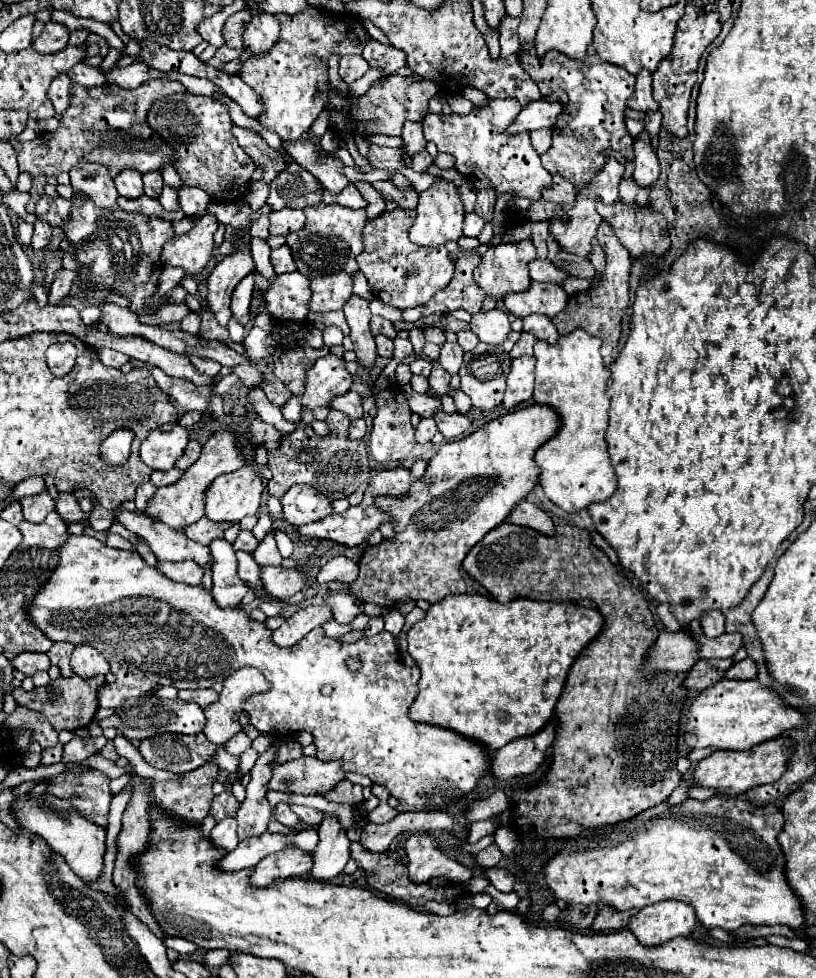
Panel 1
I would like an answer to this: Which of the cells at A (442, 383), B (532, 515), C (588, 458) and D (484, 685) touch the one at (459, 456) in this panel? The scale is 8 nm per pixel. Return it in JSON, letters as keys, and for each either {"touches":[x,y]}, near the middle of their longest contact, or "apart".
{"A":"apart","B":{"touches":[516,505]},"C":{"touches":[545,440]},"D":{"touches":[448,594]}}

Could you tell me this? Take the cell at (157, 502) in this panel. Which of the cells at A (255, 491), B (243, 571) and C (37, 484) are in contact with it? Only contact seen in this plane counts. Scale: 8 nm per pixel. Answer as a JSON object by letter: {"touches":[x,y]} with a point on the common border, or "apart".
{"A":{"touches":[213,480]},"B":"apart","C":"apart"}

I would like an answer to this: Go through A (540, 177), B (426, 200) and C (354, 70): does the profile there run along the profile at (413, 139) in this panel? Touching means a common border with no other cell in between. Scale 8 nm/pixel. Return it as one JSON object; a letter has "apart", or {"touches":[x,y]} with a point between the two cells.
{"A":{"touches":[423,132]},"B":"apart","C":"apart"}

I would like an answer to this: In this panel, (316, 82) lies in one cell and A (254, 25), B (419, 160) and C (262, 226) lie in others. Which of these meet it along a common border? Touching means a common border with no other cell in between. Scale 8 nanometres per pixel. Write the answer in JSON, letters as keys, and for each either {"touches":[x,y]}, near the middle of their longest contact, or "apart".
{"A":{"touches":[274,43]},"B":"apart","C":"apart"}

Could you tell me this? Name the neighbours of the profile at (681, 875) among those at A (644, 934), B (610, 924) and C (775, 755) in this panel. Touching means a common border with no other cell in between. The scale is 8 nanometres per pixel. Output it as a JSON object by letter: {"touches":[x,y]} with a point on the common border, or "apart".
{"A":{"touches":[674,900]},"B":{"touches":[616,909]},"C":{"touches":[728,795]}}

